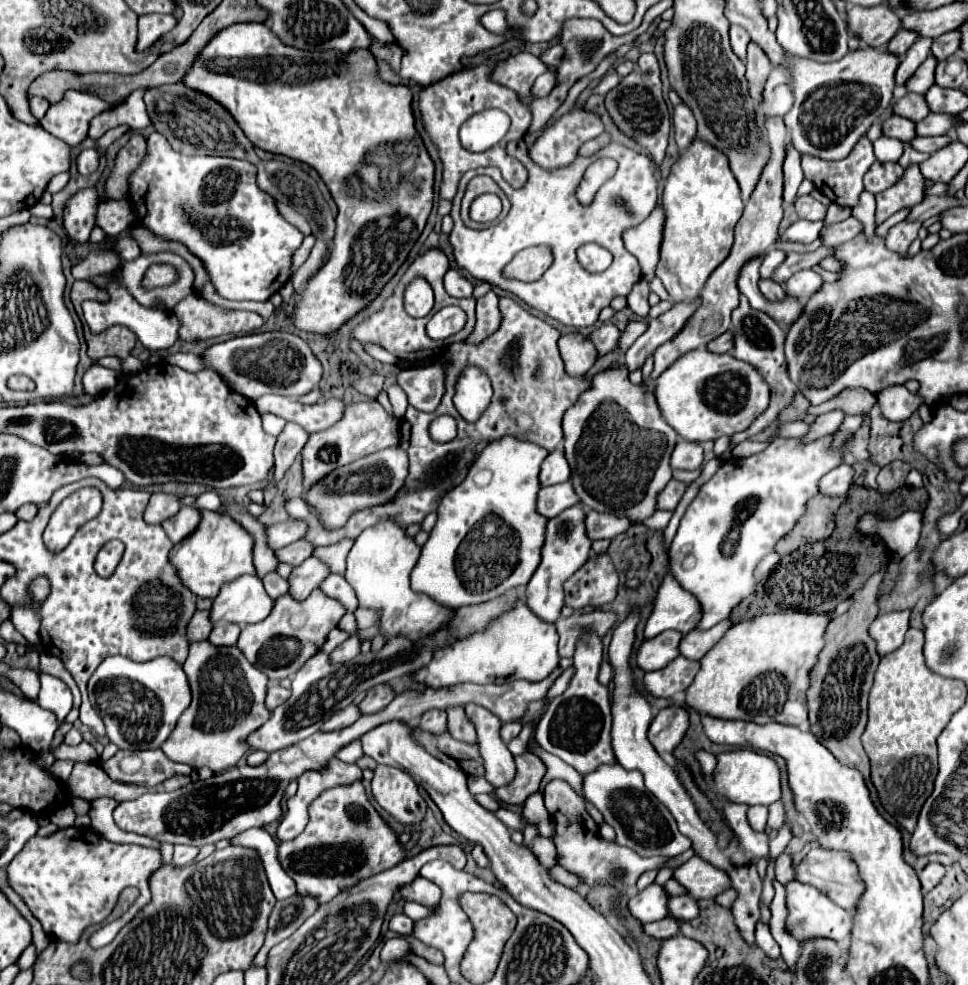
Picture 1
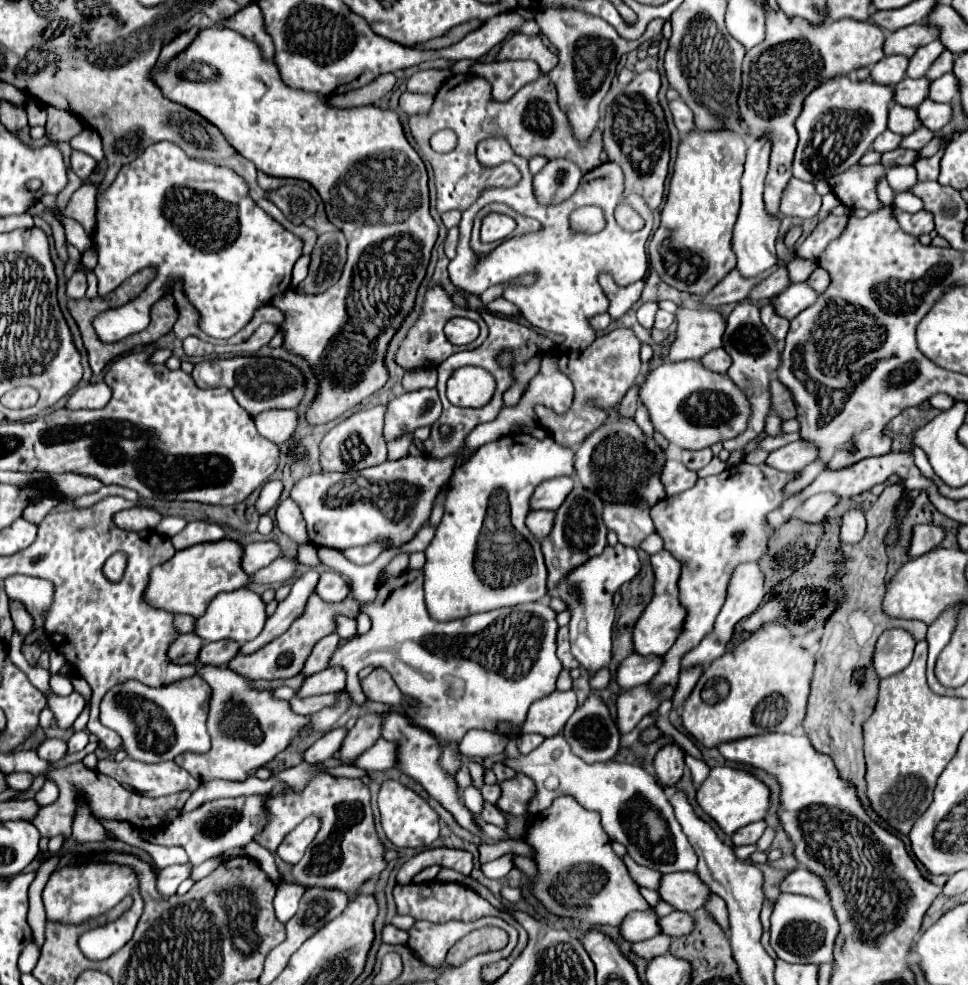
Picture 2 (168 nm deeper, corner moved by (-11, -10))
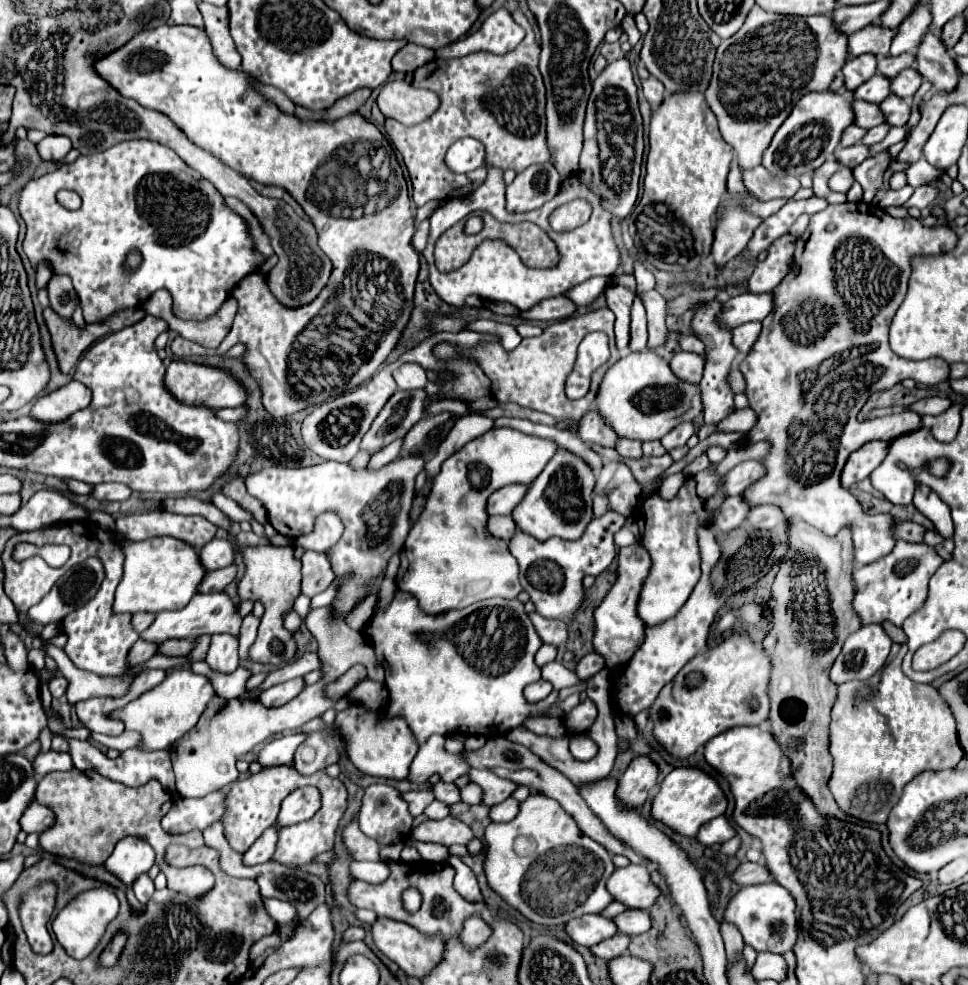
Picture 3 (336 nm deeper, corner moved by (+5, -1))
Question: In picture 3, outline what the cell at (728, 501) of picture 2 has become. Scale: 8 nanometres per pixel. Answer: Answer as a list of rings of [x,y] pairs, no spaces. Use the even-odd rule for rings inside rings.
[[[710,465],[706,471],[686,479],[686,483],[678,491],[678,497],[674,497],[672,501],[664,501],[658,495],[652,495],[644,497],[636,507],[634,519],[640,527],[640,543],[644,543],[644,549],[650,553],[652,559],[636,605],[636,613],[646,625],[656,625],[676,615],[676,611],[692,593],[692,587],[698,583],[700,549],[696,529],[700,525],[710,525],[714,511],[726,499],[726,493],[718,485],[718,481],[720,477],[714,475],[714,465]]]

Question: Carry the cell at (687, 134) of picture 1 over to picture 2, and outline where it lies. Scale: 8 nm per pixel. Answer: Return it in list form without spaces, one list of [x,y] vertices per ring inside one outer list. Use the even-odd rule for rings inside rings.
[[[674,100],[674,102],[670,102],[670,110],[672,110],[672,116],[674,116],[676,128],[680,130],[682,136],[686,136],[686,134],[690,134],[692,130],[696,130],[694,114],[692,114],[692,110],[690,110],[682,100]]]

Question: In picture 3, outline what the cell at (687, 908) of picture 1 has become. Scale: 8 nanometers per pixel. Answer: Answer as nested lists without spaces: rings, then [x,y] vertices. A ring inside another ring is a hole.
[[[624,911],[624,913],[616,915],[612,921],[614,921],[618,933],[624,933],[628,937],[640,935],[640,933],[648,931],[648,927],[650,927],[648,911]]]

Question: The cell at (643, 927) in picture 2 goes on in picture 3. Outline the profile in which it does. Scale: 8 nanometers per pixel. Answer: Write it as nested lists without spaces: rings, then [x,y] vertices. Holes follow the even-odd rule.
[[[584,915],[578,919],[570,919],[564,925],[566,939],[582,945],[592,947],[612,935],[616,935],[616,929],[612,929],[612,919],[604,919],[600,915]]]

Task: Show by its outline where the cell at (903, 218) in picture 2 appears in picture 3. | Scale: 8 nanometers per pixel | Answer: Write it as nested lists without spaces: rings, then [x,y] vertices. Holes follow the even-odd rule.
[[[926,185],[926,187],[918,187],[916,191],[914,191],[914,195],[904,203],[904,207],[908,209],[908,207],[918,207],[918,209],[926,209],[934,199],[936,199],[936,187],[930,187],[930,185]]]

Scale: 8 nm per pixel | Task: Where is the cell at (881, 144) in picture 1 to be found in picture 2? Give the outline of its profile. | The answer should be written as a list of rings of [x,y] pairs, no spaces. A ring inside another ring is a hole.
[[[890,166],[886,172],[886,180],[890,188],[898,192],[906,192],[912,184],[916,184],[916,168],[914,166]]]

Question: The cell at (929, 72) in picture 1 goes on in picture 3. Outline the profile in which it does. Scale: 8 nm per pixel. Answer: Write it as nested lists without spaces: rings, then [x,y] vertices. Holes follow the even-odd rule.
[[[876,73],[872,79],[868,79],[866,83],[862,83],[854,91],[854,99],[862,99],[862,101],[868,101],[868,103],[880,103],[888,95],[890,95],[890,91],[888,91],[888,79],[882,77],[880,73]]]

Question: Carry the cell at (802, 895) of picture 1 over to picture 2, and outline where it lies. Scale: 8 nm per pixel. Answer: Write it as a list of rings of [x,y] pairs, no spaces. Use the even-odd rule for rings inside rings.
[[[780,894],[774,902],[774,912],[770,918],[772,948],[778,958],[792,964],[824,964],[834,962],[834,942],[840,932],[840,922],[828,902],[812,900],[800,894]]]

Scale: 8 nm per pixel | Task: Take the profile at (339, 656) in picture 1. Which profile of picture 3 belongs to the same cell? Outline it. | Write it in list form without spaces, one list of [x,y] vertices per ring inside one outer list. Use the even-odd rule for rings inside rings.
[[[298,677],[298,679],[292,679],[288,683],[280,683],[268,691],[264,691],[258,701],[264,707],[280,707],[280,705],[288,703],[292,697],[296,697],[296,693],[300,693],[302,689],[304,689],[304,681]]]

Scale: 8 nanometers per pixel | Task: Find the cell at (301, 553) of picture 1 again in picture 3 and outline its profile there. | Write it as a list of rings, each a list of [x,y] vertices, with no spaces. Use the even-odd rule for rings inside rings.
[[[228,565],[228,567],[218,569],[218,571],[210,571],[200,581],[198,593],[216,593],[216,591],[222,591],[234,579],[234,575],[236,575],[236,567],[234,565]]]

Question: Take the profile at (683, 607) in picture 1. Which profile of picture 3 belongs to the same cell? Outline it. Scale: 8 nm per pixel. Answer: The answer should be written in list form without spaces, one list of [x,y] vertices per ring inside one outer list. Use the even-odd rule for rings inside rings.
[[[640,543],[628,545],[618,549],[618,569],[616,569],[616,581],[610,587],[610,591],[604,595],[602,603],[594,609],[594,651],[604,657],[606,669],[624,665],[636,647],[640,647],[644,639],[644,623],[640,623],[640,617],[636,615],[636,599],[640,593],[640,583],[644,583],[644,575],[648,575],[648,551]]]

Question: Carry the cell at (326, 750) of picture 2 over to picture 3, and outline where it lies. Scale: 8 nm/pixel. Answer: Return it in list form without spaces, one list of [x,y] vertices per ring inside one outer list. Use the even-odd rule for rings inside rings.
[[[294,733],[294,735],[284,735],[280,739],[274,739],[268,743],[260,753],[258,753],[258,763],[262,767],[274,767],[274,765],[290,765],[292,755],[300,743],[304,743],[306,735]]]

